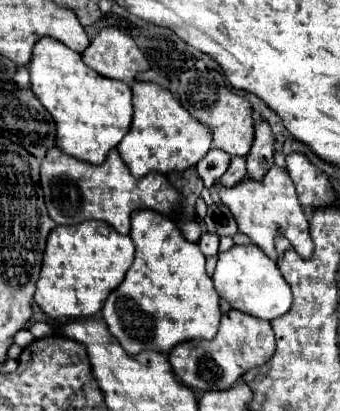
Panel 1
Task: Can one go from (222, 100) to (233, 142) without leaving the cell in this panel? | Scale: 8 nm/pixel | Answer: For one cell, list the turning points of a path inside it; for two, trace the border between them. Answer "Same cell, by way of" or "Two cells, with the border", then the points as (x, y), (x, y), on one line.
Same cell, by way of (229, 128)

